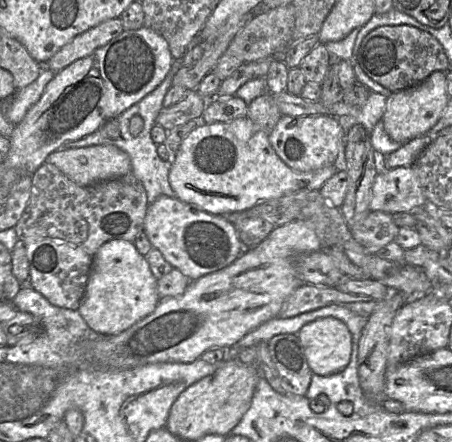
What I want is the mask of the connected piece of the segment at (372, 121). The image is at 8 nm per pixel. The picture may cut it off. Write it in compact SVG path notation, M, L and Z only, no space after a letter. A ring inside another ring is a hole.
M370 90L368 99L359 108L358 114L341 116L338 118L338 122L346 134L354 125L363 126L370 134L377 122L383 117L386 101L386 96Z

